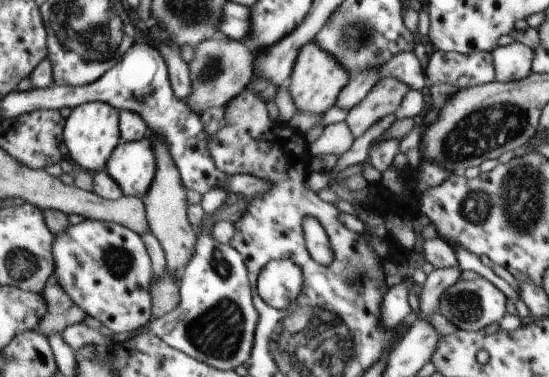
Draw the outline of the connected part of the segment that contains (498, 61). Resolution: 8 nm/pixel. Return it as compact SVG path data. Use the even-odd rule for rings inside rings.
M518 41L505 47L496 47L491 52L491 57L496 82L519 81L530 73L532 51Z

